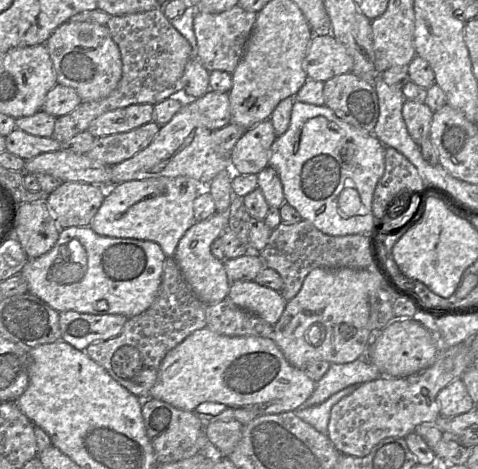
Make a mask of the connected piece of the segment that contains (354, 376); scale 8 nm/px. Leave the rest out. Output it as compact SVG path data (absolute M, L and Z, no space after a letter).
M363 357L344 364L331 364L323 377L316 382L310 397L297 409L321 404L334 393L350 385L359 385L380 376L382 375L379 370L372 363L365 362Z

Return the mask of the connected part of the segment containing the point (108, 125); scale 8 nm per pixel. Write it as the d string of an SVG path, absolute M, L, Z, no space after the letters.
M132 104L98 116L87 131L95 138L127 132L151 122L152 113L152 104Z

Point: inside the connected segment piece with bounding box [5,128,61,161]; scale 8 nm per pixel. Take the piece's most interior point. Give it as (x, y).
(26, 146)

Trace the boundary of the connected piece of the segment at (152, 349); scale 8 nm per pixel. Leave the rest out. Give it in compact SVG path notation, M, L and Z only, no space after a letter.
M166 258L161 284L150 307L141 314L128 318L118 336L94 342L84 351L116 382L144 400L149 398L150 390L157 380L159 366L166 354L191 333L206 327L206 307L190 289L175 259Z

